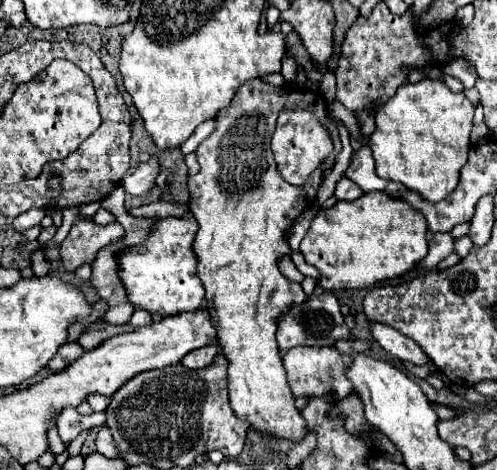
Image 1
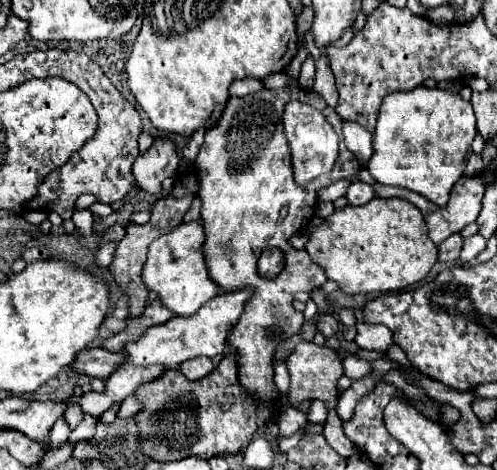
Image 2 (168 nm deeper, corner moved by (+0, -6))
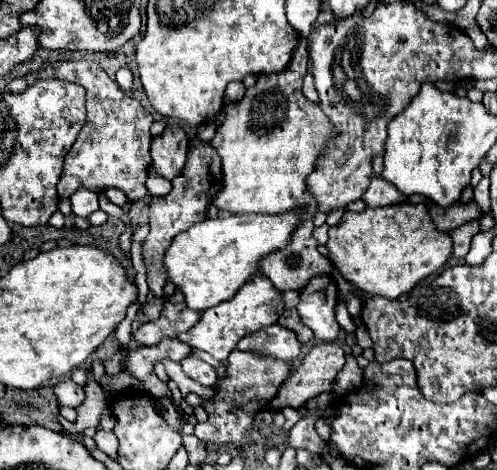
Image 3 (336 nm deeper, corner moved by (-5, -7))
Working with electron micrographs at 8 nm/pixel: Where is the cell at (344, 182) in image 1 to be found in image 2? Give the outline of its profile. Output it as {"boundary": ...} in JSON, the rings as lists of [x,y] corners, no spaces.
{"boundary":[[[357,181],[357,183],[349,185],[345,197],[347,197],[349,205],[365,205],[365,203],[369,203],[373,197],[377,197],[377,195],[375,195],[375,191],[373,191],[371,185],[367,185],[367,183],[363,183],[363,181]]]}

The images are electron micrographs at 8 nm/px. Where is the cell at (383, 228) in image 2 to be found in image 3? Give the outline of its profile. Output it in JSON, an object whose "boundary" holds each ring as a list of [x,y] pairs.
{"boundary":[[[390,204],[366,208],[364,212],[344,212],[344,222],[328,230],[328,258],[342,278],[364,294],[400,298],[422,278],[434,274],[452,254],[452,240],[438,232],[426,204]]]}

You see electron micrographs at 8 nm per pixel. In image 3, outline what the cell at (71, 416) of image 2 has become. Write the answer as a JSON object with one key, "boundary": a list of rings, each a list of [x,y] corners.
{"boundary":[[[72,380],[58,382],[54,386],[54,394],[56,394],[60,406],[70,406],[70,408],[78,408],[80,404],[84,404],[84,398],[86,398],[84,390],[78,384],[74,384]]]}

